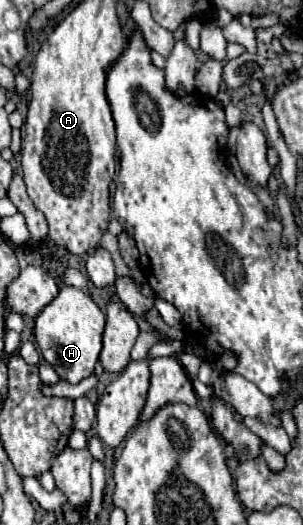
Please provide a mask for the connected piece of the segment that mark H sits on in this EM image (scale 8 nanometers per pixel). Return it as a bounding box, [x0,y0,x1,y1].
[35,286,105,384]

